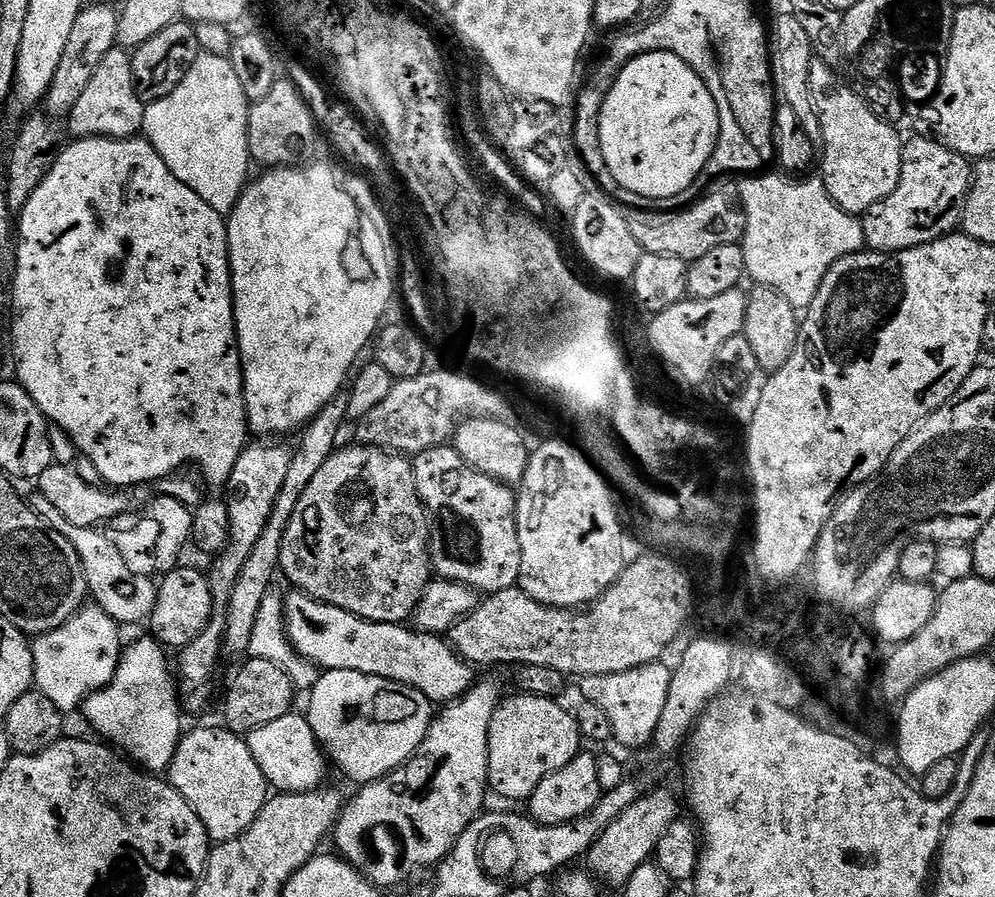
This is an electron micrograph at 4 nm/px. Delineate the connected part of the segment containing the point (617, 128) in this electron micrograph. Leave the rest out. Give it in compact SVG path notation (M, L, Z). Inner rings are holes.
M644 52L634 56L618 74L600 115L600 141L602 158L614 174L618 186L626 186L633 194L643 194L645 198L672 198L691 187L703 174L704 168L714 154L716 139L719 138L717 108L712 94L702 83L697 83L692 96L691 75L680 77L672 68L660 68L661 53Z

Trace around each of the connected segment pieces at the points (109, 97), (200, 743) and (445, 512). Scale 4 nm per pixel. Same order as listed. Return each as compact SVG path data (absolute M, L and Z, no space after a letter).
M117 46L110 50L110 54L106 54L106 58L102 58L94 78L90 78L90 86L82 90L82 98L78 98L74 110L67 113L66 120L68 120L69 130L73 132L71 134L73 137L109 136L111 140L126 140L141 135L145 107L145 101L141 100L136 92L136 79L132 73L132 56L124 48Z
M224 726L219 728L196 728L193 732L185 731L180 737L180 749L176 751L176 759L166 773L166 779L172 787L190 802L194 814L204 823L208 831L209 841L216 844L227 844L238 838L258 818L270 799L270 785L258 762L254 762L254 754L250 754L247 739L236 735Z
M441 446L431 448L425 452L419 452L412 460L412 473L416 479L416 489L420 495L420 501L424 503L425 509L430 513L431 532L428 542L428 554L430 557L430 568L441 580L453 580L459 584L464 584L468 588L476 589L480 594L491 594L501 592L507 588L515 588L520 583L520 567L522 566L522 554L518 546L518 530L516 529L516 498L513 489L509 485L500 483L499 480L490 478L478 470L470 467L461 458L452 446Z

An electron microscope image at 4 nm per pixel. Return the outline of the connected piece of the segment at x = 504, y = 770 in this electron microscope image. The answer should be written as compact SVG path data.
M515 694L501 699L488 735L488 787L504 800L526 802L538 782L566 766L582 751L575 715L550 696Z

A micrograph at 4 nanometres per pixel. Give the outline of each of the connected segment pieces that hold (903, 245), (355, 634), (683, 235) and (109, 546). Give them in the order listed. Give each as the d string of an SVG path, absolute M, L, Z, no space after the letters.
M909 139L905 143L898 186L885 200L863 213L864 243L871 251L910 250L940 240L961 227L964 202L972 186L973 165L969 157L951 152L935 139L927 139Z
M292 590L284 596L284 631L293 647L320 670L354 670L378 678L393 680L408 688L416 688L433 705L447 706L465 696L474 683L473 665L463 660L443 635L413 630L404 624L375 624L350 614L338 606L323 604L305 592Z
M732 178L721 179L713 183L696 203L676 212L647 212L629 208L626 226L630 226L630 234L638 238L644 252L666 254L689 262L697 260L718 246L743 241L744 203L740 200L740 185Z
M34 492L28 498L29 507L39 514L52 529L62 534L64 538L75 548L79 560L83 564L84 576L87 578L89 595L95 605L112 618L116 623L127 626L151 619L152 612L156 608L159 587L153 577L144 577L134 574L129 564L122 558L119 548L113 539L97 527L78 527L68 522L53 505L50 500L39 492Z

